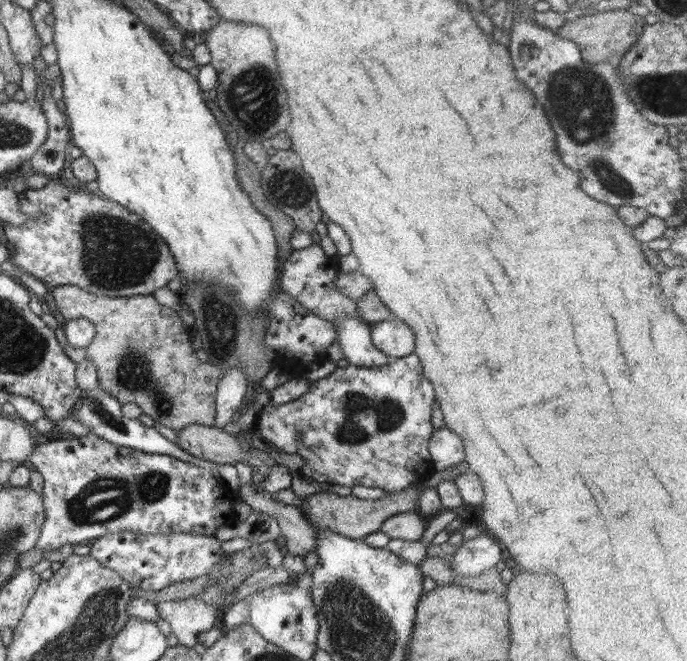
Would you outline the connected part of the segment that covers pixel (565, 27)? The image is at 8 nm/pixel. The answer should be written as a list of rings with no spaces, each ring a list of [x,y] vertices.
[[[608,10],[592,14],[592,16],[578,17],[566,20],[556,28],[557,35],[573,40],[580,48],[581,59],[586,63],[596,64],[605,60],[619,62],[625,52],[637,41],[642,27],[646,25],[644,17],[636,16],[628,10]]]

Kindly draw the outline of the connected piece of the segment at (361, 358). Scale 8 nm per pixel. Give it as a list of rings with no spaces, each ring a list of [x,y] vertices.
[[[342,318],[334,323],[337,343],[350,365],[378,368],[387,365],[392,358],[378,350],[371,341],[371,328],[360,318]]]

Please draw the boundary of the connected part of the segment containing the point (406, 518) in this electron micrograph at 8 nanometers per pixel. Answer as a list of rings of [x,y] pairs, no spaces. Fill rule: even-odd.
[[[405,512],[387,518],[381,526],[381,531],[391,539],[418,541],[427,527],[426,520],[418,512]]]

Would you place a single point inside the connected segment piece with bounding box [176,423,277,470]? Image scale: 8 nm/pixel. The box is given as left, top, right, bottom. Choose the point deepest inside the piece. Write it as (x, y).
(213, 444)

